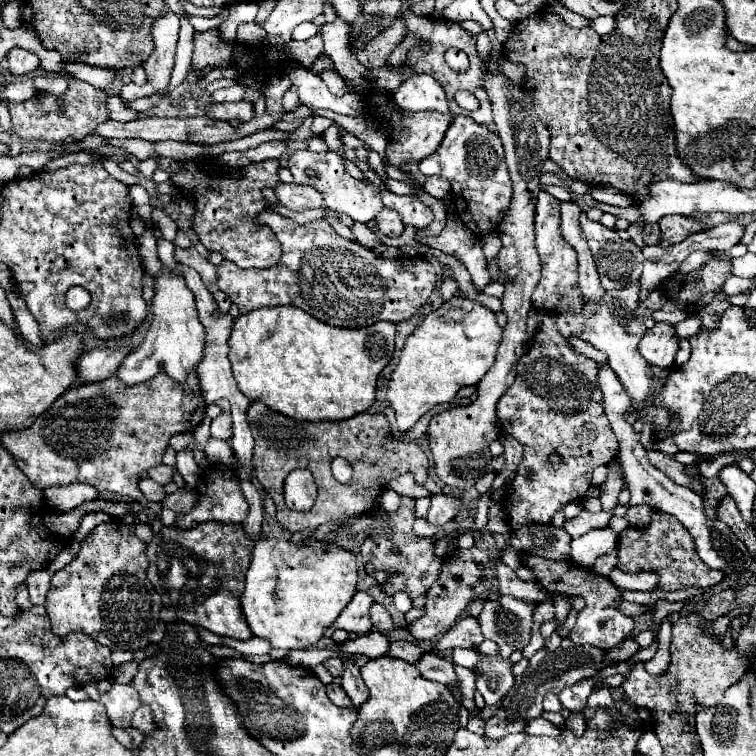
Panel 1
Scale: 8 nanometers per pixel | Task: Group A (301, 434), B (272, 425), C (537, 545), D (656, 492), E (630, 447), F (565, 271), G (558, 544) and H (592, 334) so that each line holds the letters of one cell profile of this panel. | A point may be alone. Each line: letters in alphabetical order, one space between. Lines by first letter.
A B
C G
D E
F
H

